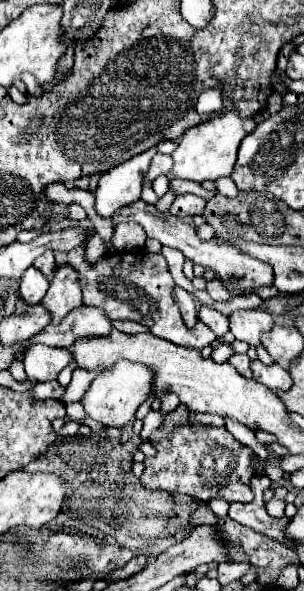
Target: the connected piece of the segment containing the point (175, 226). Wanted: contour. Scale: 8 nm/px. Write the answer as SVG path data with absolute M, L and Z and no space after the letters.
M135 201L123 209L119 209L113 217L113 223L119 225L119 223L139 223L147 237L149 239L157 239L161 245L165 247L171 247L171 249L177 249L183 253L183 257L187 261L191 261L193 265L201 265L203 269L211 269L217 273L219 281L231 291L231 295L251 295L255 289L263 287L263 285L273 285L273 269L269 263L263 263L259 259L253 259L249 257L247 253L239 251L239 247L235 247L233 243L225 241L225 239L209 239L209 241L201 241L195 233L195 227L191 223L185 223L181 221L179 217L173 217L173 215L165 215L165 213L159 213L155 209L155 205L147 205L145 201Z

